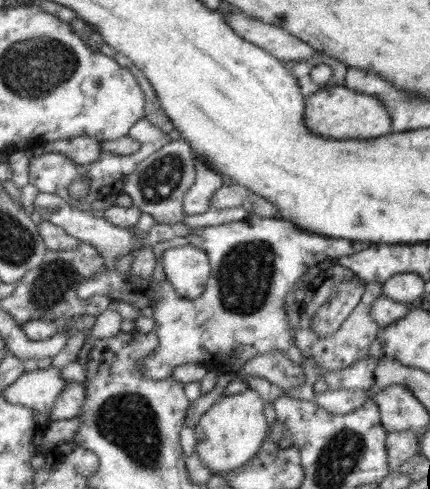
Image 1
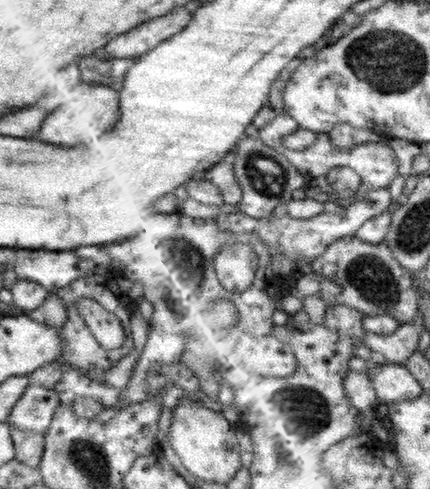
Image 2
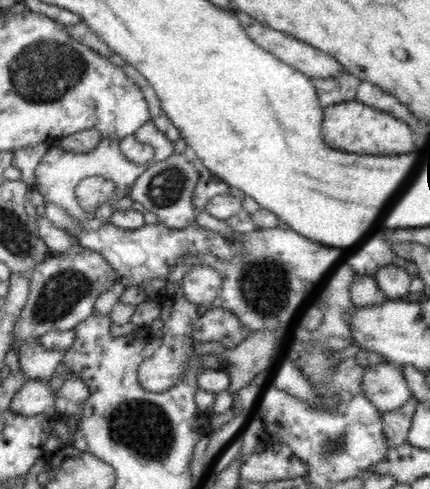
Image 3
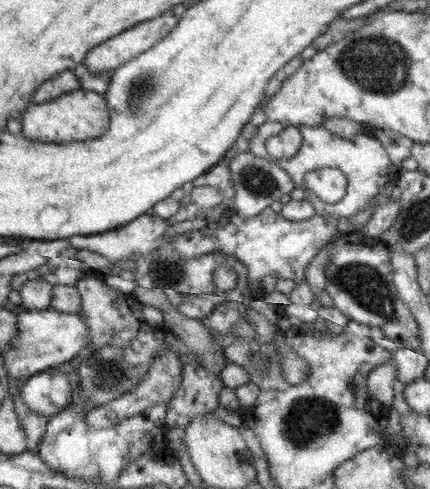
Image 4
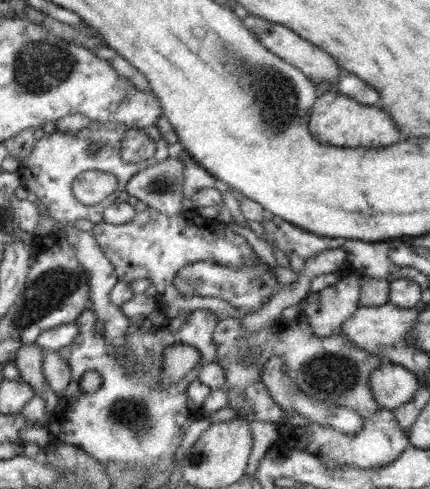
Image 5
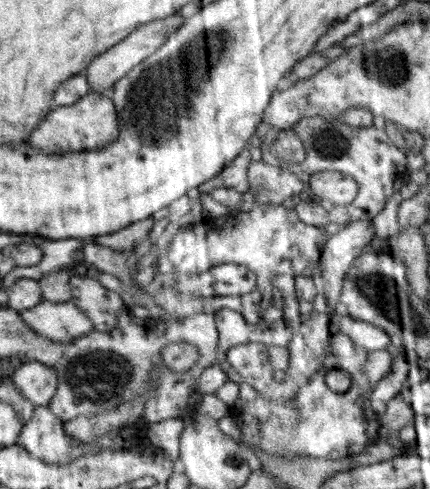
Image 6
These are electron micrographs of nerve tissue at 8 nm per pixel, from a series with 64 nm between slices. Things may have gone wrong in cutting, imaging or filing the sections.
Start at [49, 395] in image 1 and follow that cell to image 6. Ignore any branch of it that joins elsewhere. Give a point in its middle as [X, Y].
[425, 398]

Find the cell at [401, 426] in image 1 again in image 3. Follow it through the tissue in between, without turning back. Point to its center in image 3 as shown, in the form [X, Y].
[385, 387]

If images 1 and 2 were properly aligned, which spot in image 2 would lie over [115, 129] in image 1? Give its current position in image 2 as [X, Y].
[310, 122]

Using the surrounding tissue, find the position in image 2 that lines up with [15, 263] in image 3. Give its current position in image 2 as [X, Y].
[418, 250]

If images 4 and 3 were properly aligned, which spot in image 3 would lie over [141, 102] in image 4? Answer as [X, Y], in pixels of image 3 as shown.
[287, 113]

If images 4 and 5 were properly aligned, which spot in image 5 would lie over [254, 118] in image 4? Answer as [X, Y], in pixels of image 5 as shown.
[163, 121]

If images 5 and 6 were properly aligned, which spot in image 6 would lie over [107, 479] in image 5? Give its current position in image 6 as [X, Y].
[322, 479]

